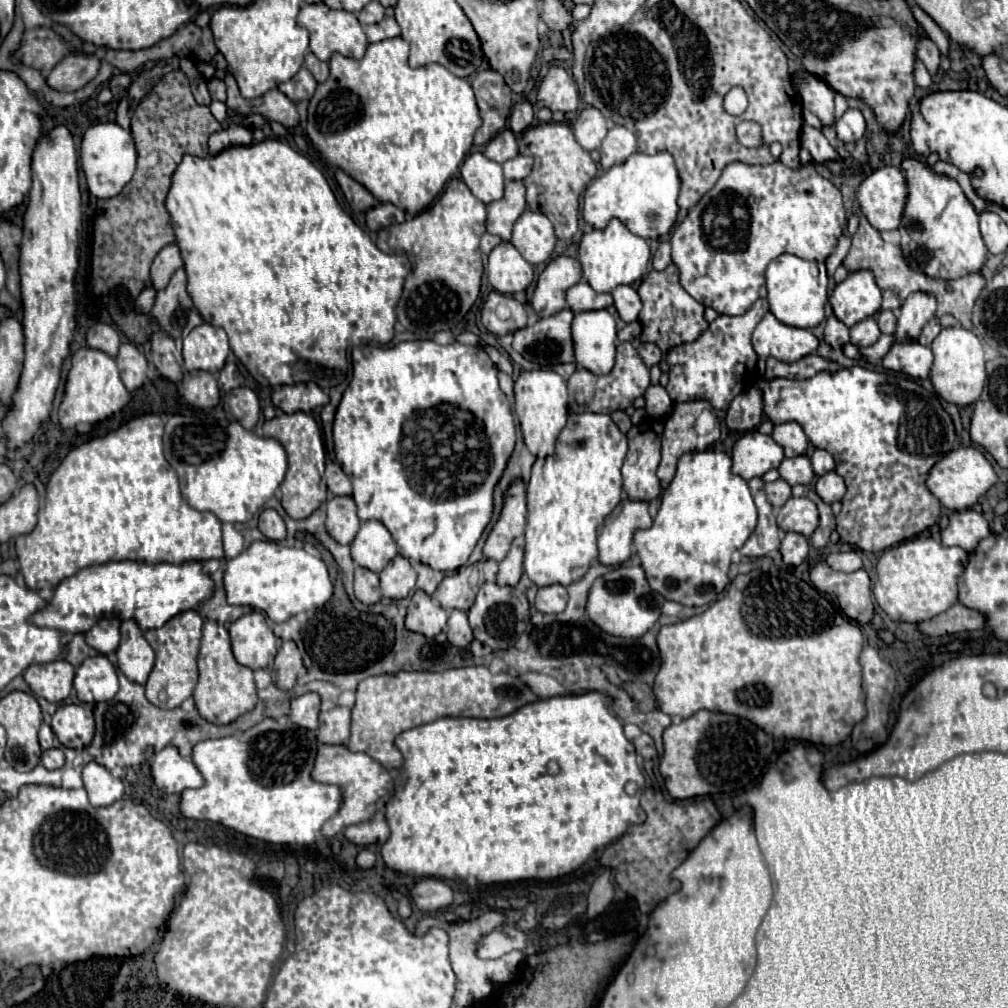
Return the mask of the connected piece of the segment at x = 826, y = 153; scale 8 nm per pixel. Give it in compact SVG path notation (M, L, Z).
M812 126L802 128L802 146L810 150L814 162L826 162L826 160L842 160L836 150L828 144L824 134Z

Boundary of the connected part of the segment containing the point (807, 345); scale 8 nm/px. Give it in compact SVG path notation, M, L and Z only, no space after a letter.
M768 312L752 334L752 346L758 356L774 356L780 362L796 362L816 352L818 338L804 328L792 328L778 322L774 314Z

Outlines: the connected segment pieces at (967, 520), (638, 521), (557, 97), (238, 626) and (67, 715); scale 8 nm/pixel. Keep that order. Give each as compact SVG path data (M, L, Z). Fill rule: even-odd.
M960 510L950 516L950 524L946 530L940 532L944 546L960 546L962 550L970 552L976 548L984 536L990 536L990 526L982 514L976 510Z
M624 498L614 514L604 522L598 536L598 560L606 566L618 566L626 562L632 554L632 536L640 528L652 526L652 516L648 512L648 502Z
M550 66L542 78L536 94L538 108L550 108L552 112L574 112L578 108L578 86L574 78L560 66Z
M260 612L240 616L230 626L232 650L238 664L252 670L270 668L276 656L276 636Z
M60 704L50 724L56 738L66 748L86 748L94 738L92 710L80 704Z

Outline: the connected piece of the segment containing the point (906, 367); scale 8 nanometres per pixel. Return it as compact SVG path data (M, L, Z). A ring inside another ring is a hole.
M896 342L884 356L882 366L914 378L928 378L932 366L932 350L918 342Z

